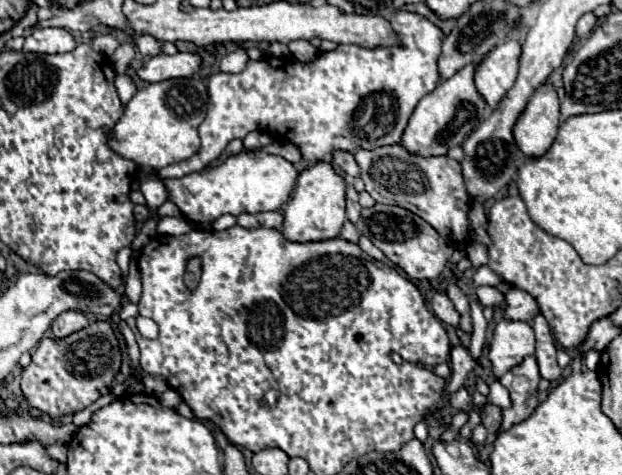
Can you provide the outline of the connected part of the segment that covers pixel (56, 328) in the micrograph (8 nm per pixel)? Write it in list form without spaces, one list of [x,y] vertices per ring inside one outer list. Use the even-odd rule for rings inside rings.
[[[67,310],[67,312],[61,312],[53,324],[51,324],[51,330],[55,334],[55,338],[65,338],[81,328],[85,328],[89,324],[89,320],[85,318],[83,312],[75,312],[75,310]]]

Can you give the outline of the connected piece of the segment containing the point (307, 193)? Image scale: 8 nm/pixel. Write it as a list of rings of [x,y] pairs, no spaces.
[[[315,162],[305,168],[297,178],[293,198],[285,208],[283,236],[293,242],[337,238],[345,220],[345,178],[333,168],[331,162]]]

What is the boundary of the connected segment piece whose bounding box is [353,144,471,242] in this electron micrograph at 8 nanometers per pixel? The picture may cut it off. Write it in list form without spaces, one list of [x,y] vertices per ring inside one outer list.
[[[401,144],[381,146],[377,150],[357,148],[353,156],[361,168],[361,180],[365,182],[365,190],[375,198],[375,202],[395,204],[411,210],[413,214],[429,222],[443,238],[449,238],[449,242],[467,240],[467,214],[471,202],[465,192],[461,166],[457,160],[451,160],[447,156],[425,158],[409,154]]]

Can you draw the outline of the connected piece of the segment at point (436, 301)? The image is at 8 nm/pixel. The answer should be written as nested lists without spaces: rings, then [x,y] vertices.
[[[437,292],[431,300],[431,306],[433,306],[433,312],[439,320],[443,320],[445,324],[451,324],[451,326],[457,326],[459,324],[459,314],[457,310],[453,308],[453,302],[449,300],[449,296],[445,292]]]

